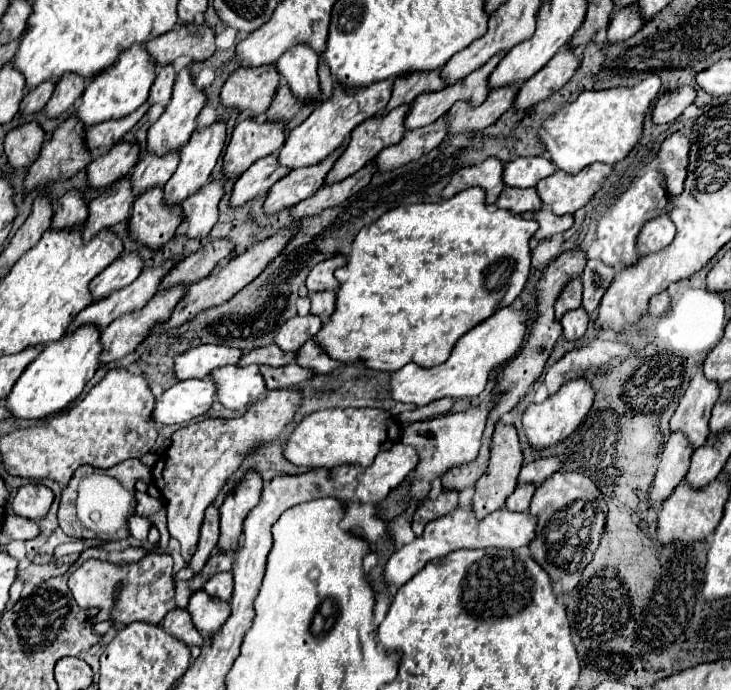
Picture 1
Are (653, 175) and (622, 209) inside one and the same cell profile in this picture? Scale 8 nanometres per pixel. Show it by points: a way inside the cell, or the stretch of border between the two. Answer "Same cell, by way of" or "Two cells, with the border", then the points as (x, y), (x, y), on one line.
Same cell, by way of (640, 185)

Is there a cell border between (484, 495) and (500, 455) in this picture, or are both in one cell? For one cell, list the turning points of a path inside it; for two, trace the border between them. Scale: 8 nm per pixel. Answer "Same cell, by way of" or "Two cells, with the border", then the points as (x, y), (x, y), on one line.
Same cell, by way of (495, 475)

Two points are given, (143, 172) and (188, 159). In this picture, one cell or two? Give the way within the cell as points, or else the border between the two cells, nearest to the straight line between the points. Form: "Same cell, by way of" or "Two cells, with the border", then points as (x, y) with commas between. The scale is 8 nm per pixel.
Two cells, with the border (163, 187), (164, 183), (168, 182), (168, 179), (171, 178), (171, 176), (175, 173), (176, 167), (179, 165), (178, 152)

